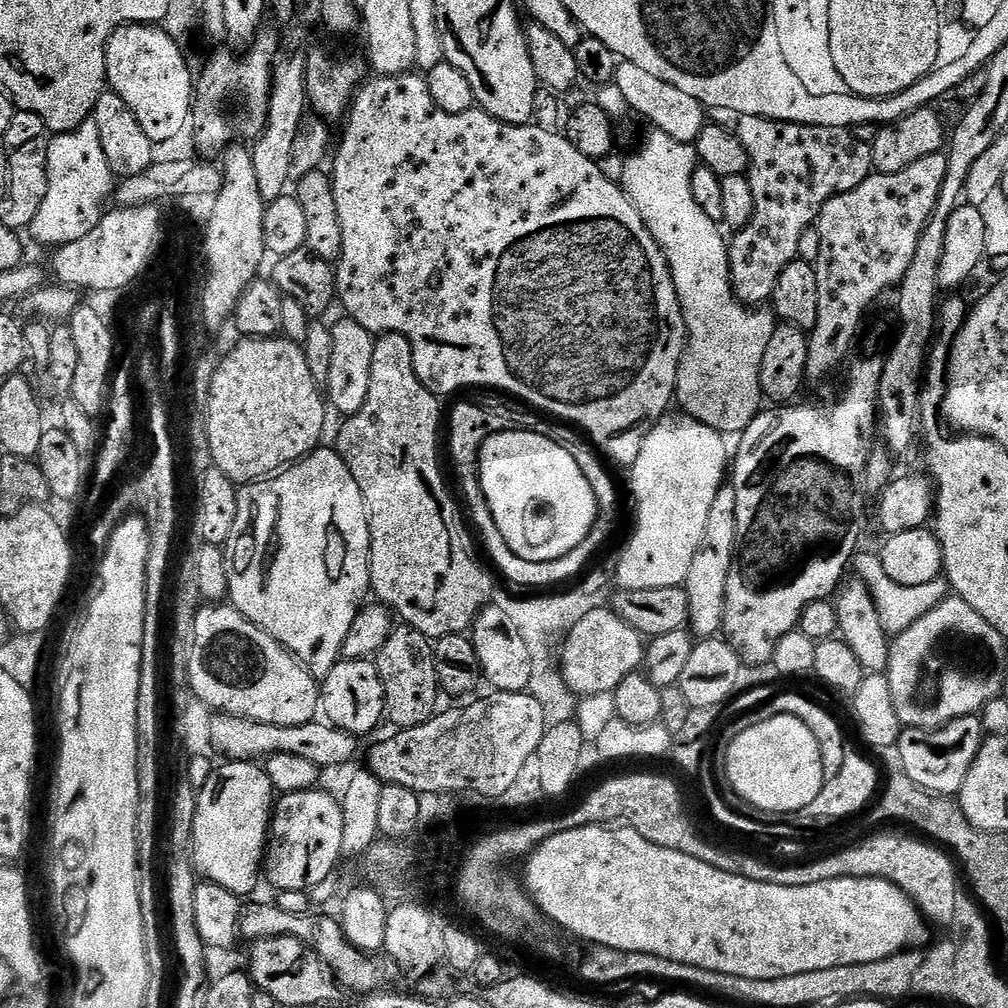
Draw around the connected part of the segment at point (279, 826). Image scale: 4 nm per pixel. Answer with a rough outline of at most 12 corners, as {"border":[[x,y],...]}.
{"border":[[275,801],[262,872],[308,892],[342,860],[341,801]]}

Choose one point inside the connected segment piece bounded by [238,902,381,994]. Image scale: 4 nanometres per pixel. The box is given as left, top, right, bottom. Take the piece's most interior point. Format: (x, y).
(354, 969)

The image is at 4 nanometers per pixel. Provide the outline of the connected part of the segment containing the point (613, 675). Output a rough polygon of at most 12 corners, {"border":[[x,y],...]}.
{"border":[[611,607],[563,637],[561,681],[606,694],[644,661],[644,638]]}

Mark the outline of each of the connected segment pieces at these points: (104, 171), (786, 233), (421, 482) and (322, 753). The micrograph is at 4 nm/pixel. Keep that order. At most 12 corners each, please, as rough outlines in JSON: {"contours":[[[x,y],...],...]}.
{"contours":[[[95,119],[47,141],[30,235],[48,250],[98,226],[114,177]],[[727,106],[746,146],[754,218],[728,245],[730,282],[771,301],[824,203],[873,175],[851,127]],[[402,334],[375,337],[335,451],[370,588],[435,642],[489,603]],[[216,714],[228,762],[298,754],[320,769],[350,763],[357,737],[327,722],[274,726]]]}

